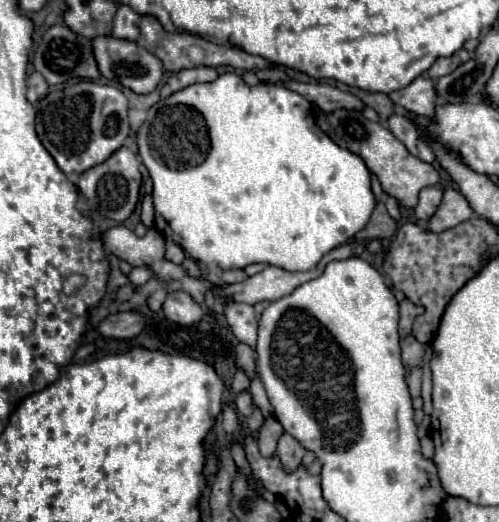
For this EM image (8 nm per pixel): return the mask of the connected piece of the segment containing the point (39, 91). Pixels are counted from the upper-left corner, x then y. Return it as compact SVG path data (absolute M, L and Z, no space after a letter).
M34 72L30 78L28 78L28 100L34 104L36 100L44 98L48 94L48 82L42 78L42 74Z

